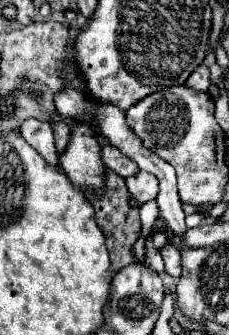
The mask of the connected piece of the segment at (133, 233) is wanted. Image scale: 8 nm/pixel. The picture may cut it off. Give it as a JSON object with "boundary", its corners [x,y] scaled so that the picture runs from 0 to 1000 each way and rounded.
{"boundary":[[[476,510],[467,522],[467,558],[459,576],[441,588],[406,582],[397,570],[371,570],[380,600],[397,600],[406,624],[415,624],[415,648],[424,648],[424,672],[450,690],[459,713],[467,713],[467,743],[485,761],[485,797],[493,809],[537,803],[546,791],[581,785],[581,731],[590,719],[616,707],[616,660],[607,660],[607,624],[572,624],[572,612],[555,612],[555,570],[546,570],[546,534],[493,522]]]}

